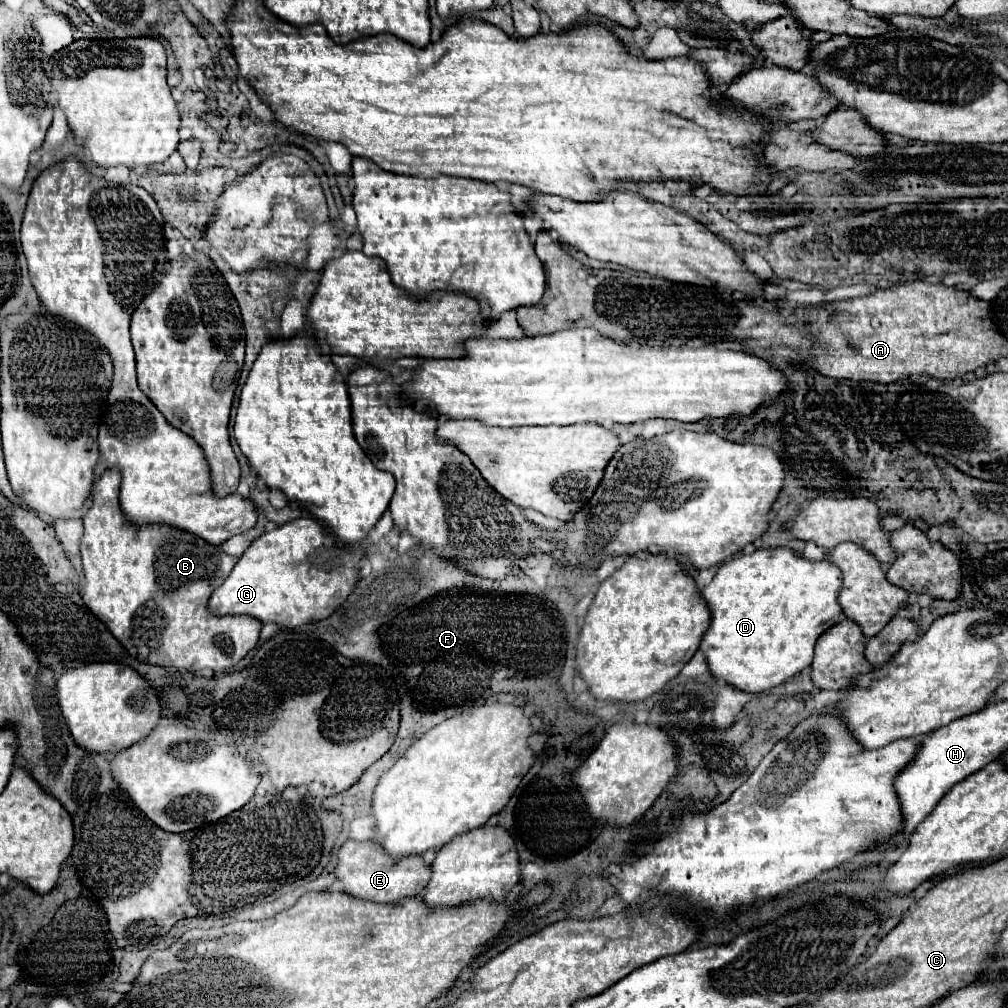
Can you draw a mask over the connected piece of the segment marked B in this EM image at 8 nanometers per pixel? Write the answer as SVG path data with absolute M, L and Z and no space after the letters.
M107 469L93 489L91 507L83 515L83 539L79 541L85 579L81 583L81 597L85 605L101 619L107 629L121 641L121 645L137 659L149 665L175 667L197 671L203 667L217 671L229 671L237 661L241 661L259 641L263 623L249 615L213 615L207 607L211 593L229 577L237 563L237 557L221 551L219 545L211 545L205 539L187 533L183 529L151 523L135 525L131 523L119 505L119 485L121 473L117 469Z

